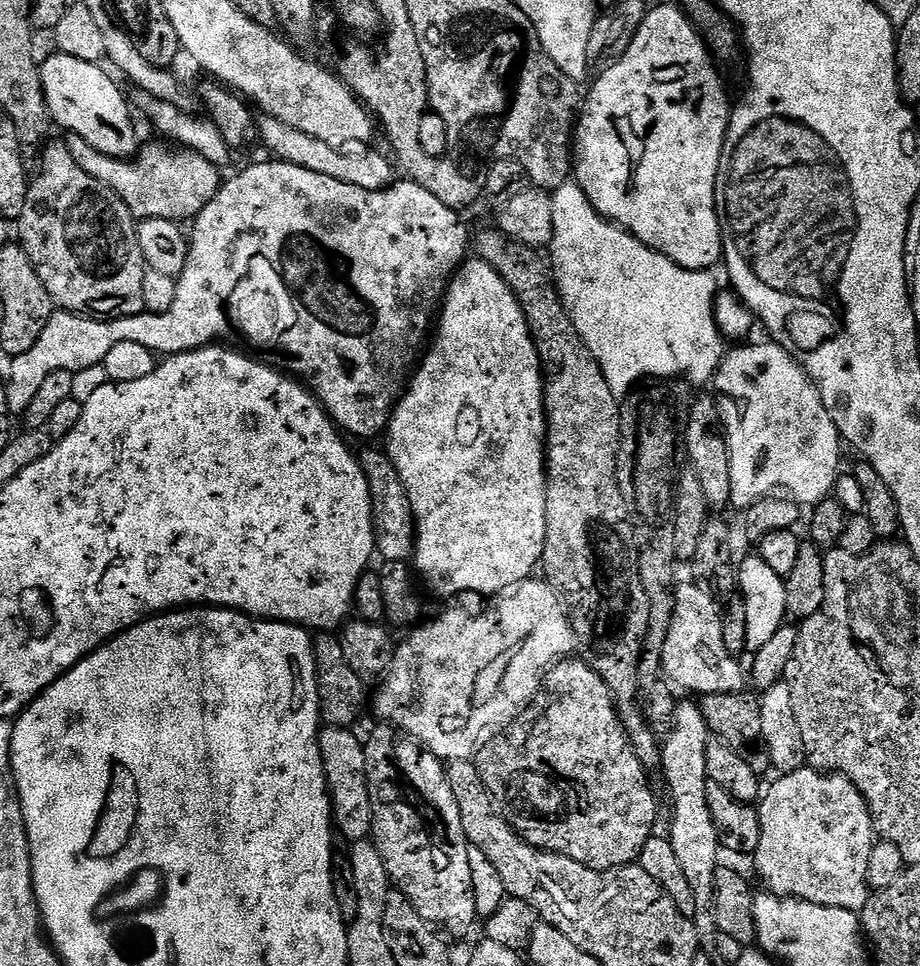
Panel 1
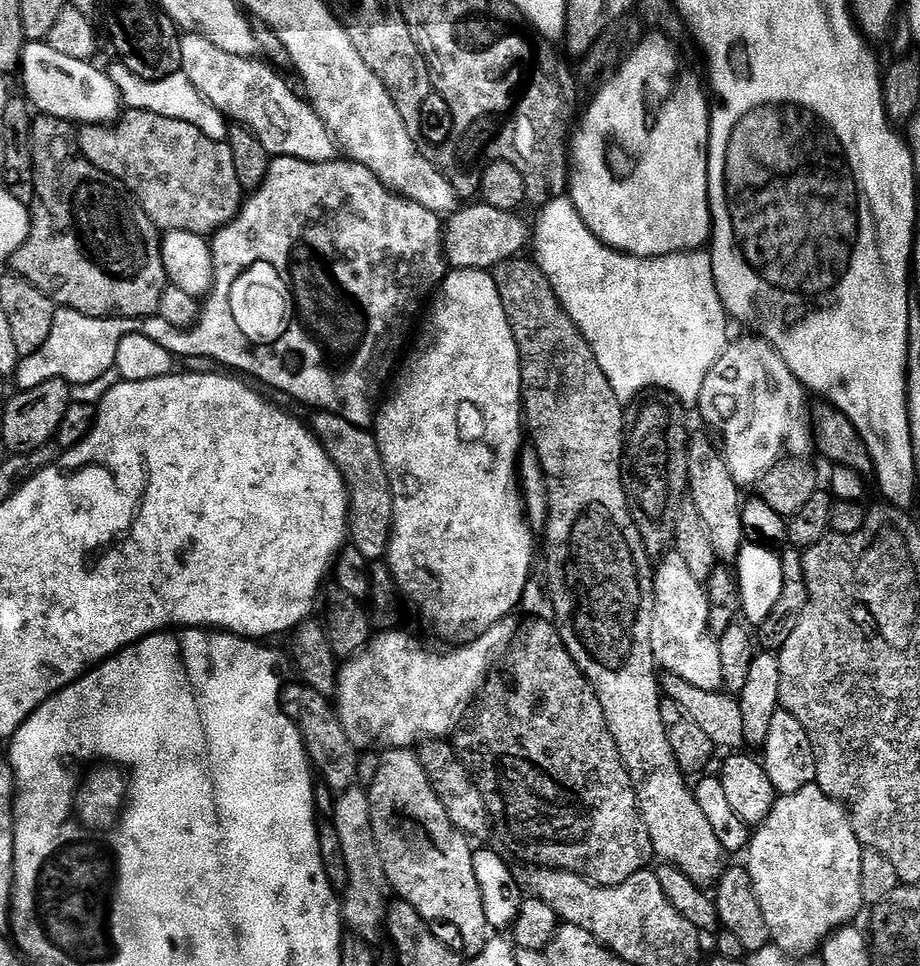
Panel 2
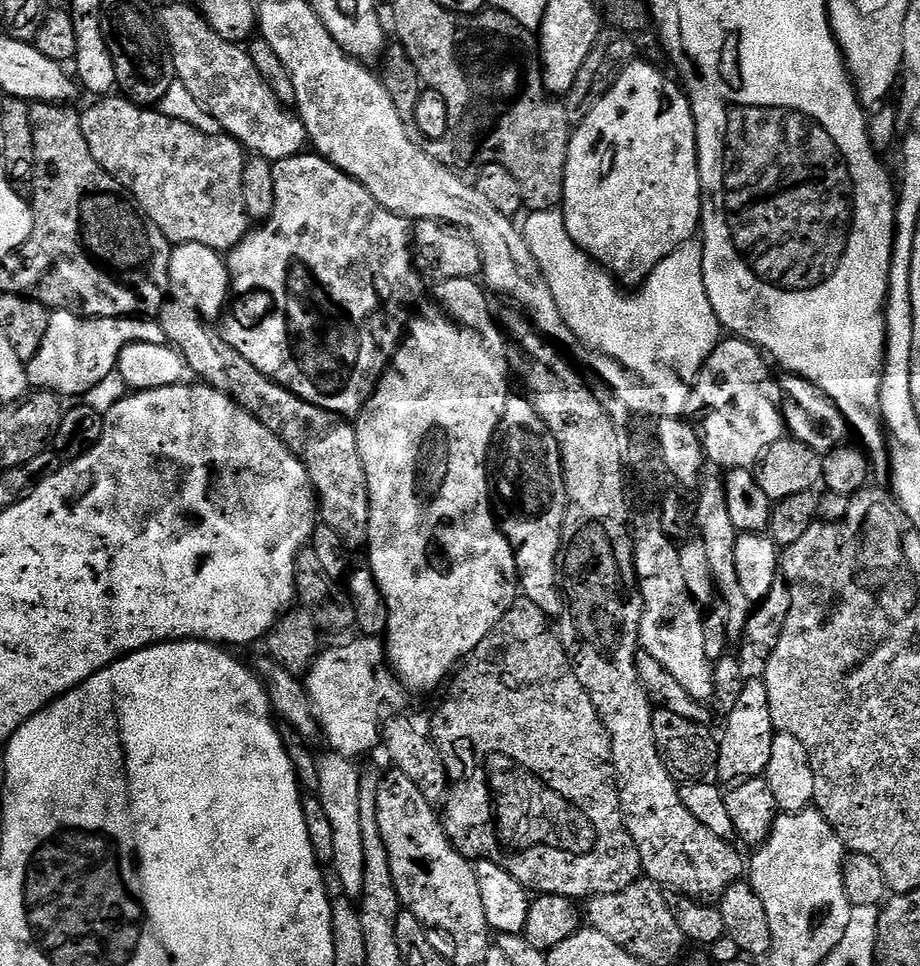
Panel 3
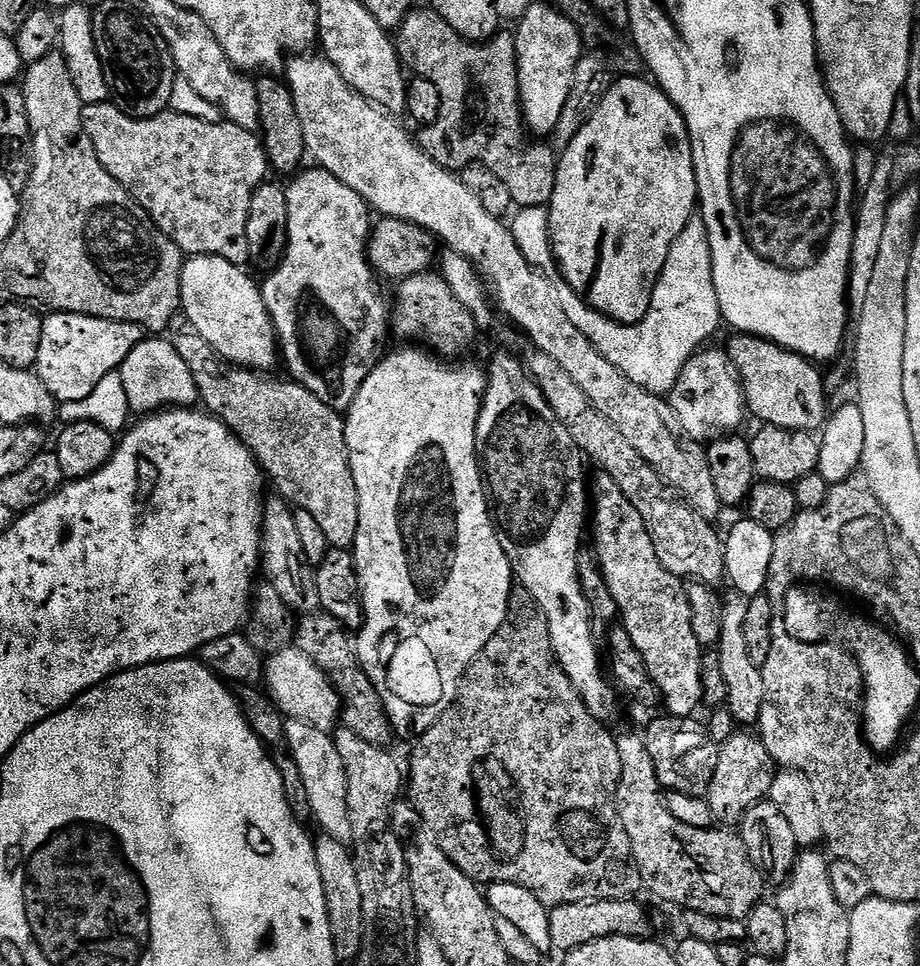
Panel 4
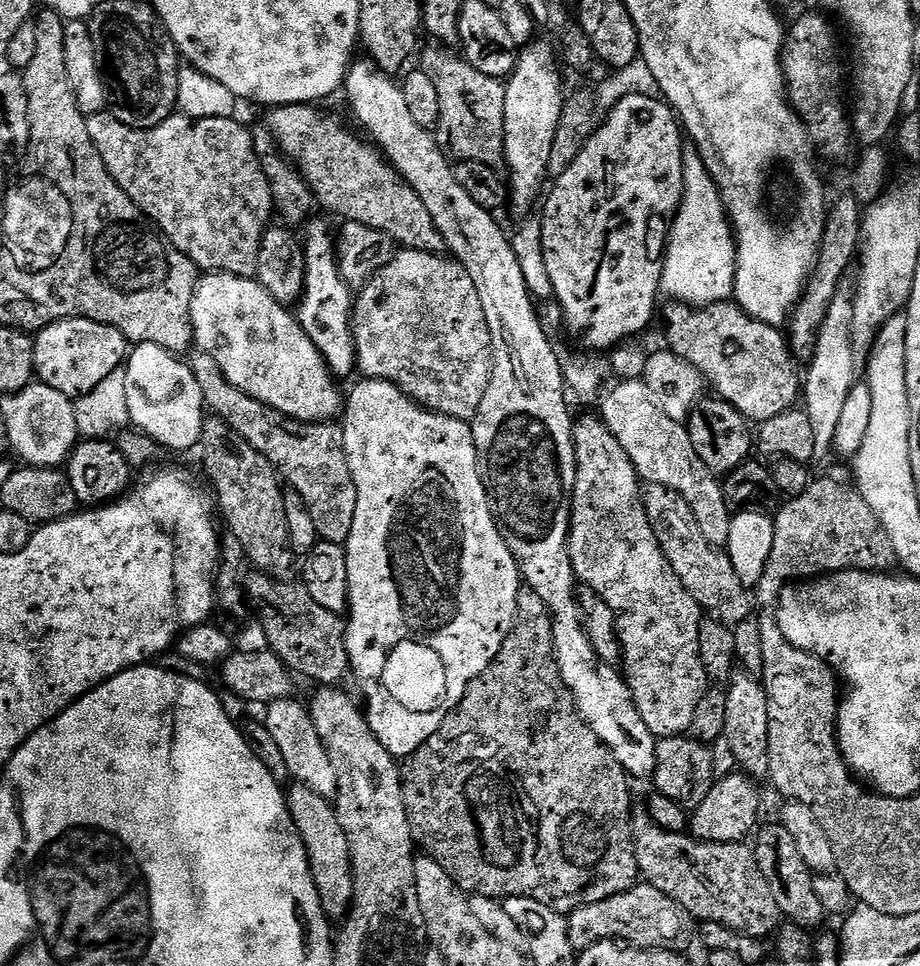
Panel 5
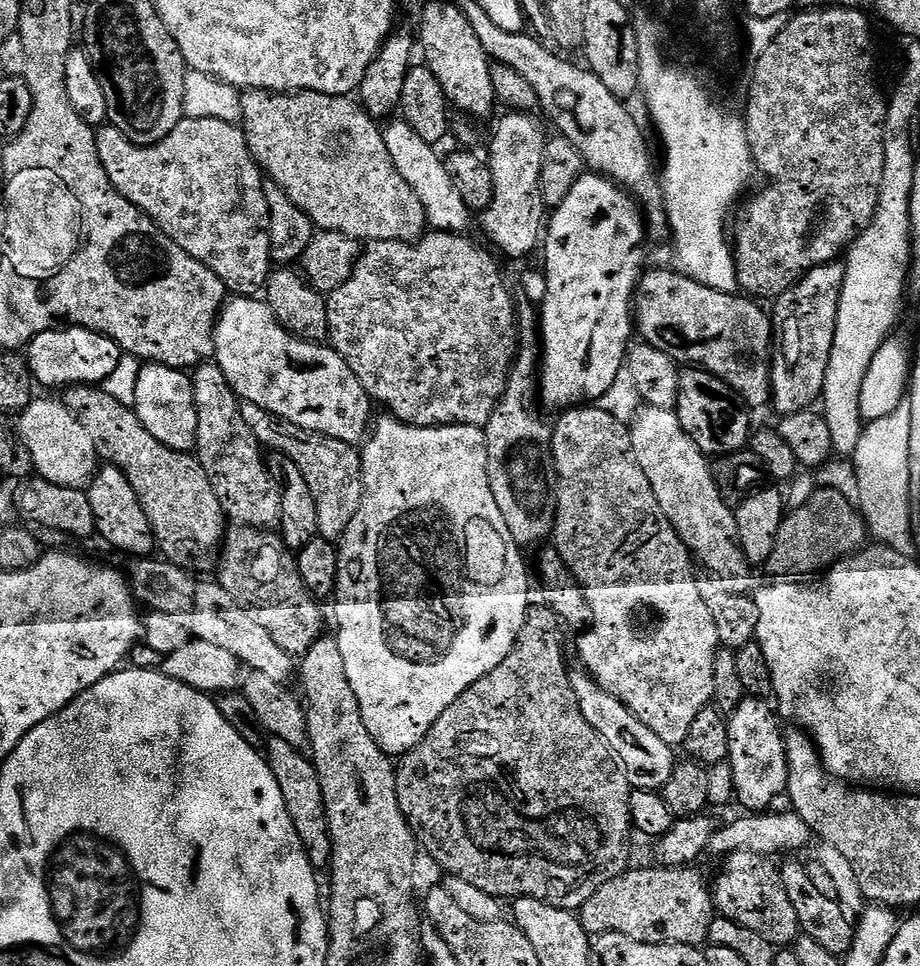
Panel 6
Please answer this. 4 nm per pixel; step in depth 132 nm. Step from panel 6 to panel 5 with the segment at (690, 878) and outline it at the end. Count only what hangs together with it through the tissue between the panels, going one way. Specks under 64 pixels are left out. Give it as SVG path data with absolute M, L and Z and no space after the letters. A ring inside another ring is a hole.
M646 882L637 883L635 888L626 890L617 896L606 898L602 902L590 902L567 913L568 938L575 950L589 948L600 940L617 940L634 948L653 950L672 950L676 943L694 924L693 917L674 898L662 894Z

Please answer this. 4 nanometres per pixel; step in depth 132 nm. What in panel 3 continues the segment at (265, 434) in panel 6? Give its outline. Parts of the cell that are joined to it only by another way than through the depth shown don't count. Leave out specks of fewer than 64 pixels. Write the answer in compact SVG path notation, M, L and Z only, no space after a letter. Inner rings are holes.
M173 300L164 301L158 313L158 323L166 334L168 343L182 354L185 365L190 369L197 381L203 382L208 387L226 394L235 404L242 405L258 422L262 422L276 437L286 445L296 457L306 466L310 474L312 489L316 491L318 512L323 523L330 525L348 544L349 549L363 549L368 542L368 527L370 526L370 498L368 497L368 483L366 482L366 470L362 466L362 458L358 454L358 438L356 429L345 417L334 414L330 410L322 410L302 398L298 398L290 390L283 388L278 382L274 382L254 366L254 362L248 362L238 354L232 346L225 342L219 331L212 332L207 323L197 312L190 310L186 302Z

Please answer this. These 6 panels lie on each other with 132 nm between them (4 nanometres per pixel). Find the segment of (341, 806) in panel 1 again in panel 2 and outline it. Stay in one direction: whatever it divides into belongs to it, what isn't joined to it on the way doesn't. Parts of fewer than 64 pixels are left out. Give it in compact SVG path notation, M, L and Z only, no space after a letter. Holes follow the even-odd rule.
M300 686L296 692L296 704L300 707L300 716L298 715L300 733L304 736L304 745L313 769L318 773L319 779L321 776L336 791L336 794L347 792L357 783L356 756L358 756L358 750L350 742L333 701L320 694L318 690Z

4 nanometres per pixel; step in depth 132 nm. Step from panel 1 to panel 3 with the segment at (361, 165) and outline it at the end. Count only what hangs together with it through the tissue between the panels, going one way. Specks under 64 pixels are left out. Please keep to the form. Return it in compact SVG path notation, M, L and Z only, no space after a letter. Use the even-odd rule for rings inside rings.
M191 3L188 4L168 4L161 10L160 20L158 16L158 27L166 37L168 50L172 53L175 79L182 86L186 86L186 90L190 90L190 94L194 94L194 98L202 102L204 109L214 114L214 118L218 118L221 129L235 140L239 140L249 153L265 156L273 162L301 155L308 144L308 135L299 115L289 110L282 102L278 102L274 94L270 94L270 86L266 86L262 74L258 74L254 62L250 62L243 47L219 36L199 11Z

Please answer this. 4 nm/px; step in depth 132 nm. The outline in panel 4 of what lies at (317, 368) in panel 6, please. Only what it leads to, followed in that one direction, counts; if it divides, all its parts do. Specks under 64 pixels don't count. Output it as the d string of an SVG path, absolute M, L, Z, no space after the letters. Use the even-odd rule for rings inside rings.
M194 256L184 261L182 270L182 290L180 291L180 302L182 305L182 316L187 323L224 360L236 364L240 368L249 368L252 372L261 374L271 373L275 364L281 363L280 346L276 339L276 328L272 325L270 314L266 310L264 294L259 283L256 284L244 273L245 269L238 264L226 262L226 258L217 256Z

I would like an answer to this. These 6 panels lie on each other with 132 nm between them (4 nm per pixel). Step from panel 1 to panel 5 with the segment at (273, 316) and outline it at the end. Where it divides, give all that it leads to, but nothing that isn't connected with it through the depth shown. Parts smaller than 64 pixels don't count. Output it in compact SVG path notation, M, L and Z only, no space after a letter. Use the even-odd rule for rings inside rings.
M313 219L307 225L308 240L304 244L304 261L306 262L306 282L304 295L298 305L298 319L302 330L318 346L322 358L328 363L333 376L343 378L357 371L356 343L352 337L352 309L354 292L342 278L340 268L336 265L336 236L324 220ZM73 318L48 324L35 333L34 362L39 383L69 398L90 394L96 386L127 361L130 342L114 326Z

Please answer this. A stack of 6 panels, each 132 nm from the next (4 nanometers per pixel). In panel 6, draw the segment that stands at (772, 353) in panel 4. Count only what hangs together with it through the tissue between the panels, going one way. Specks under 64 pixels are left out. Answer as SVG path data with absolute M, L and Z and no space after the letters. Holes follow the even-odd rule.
M671 267L651 268L641 275L634 297L634 324L639 339L662 350L681 365L704 368L710 374L722 378L722 382L729 384L749 409L755 410L763 404L767 405L772 394L770 357L774 343L769 313L763 312L756 305L759 303L747 295L702 286Z

